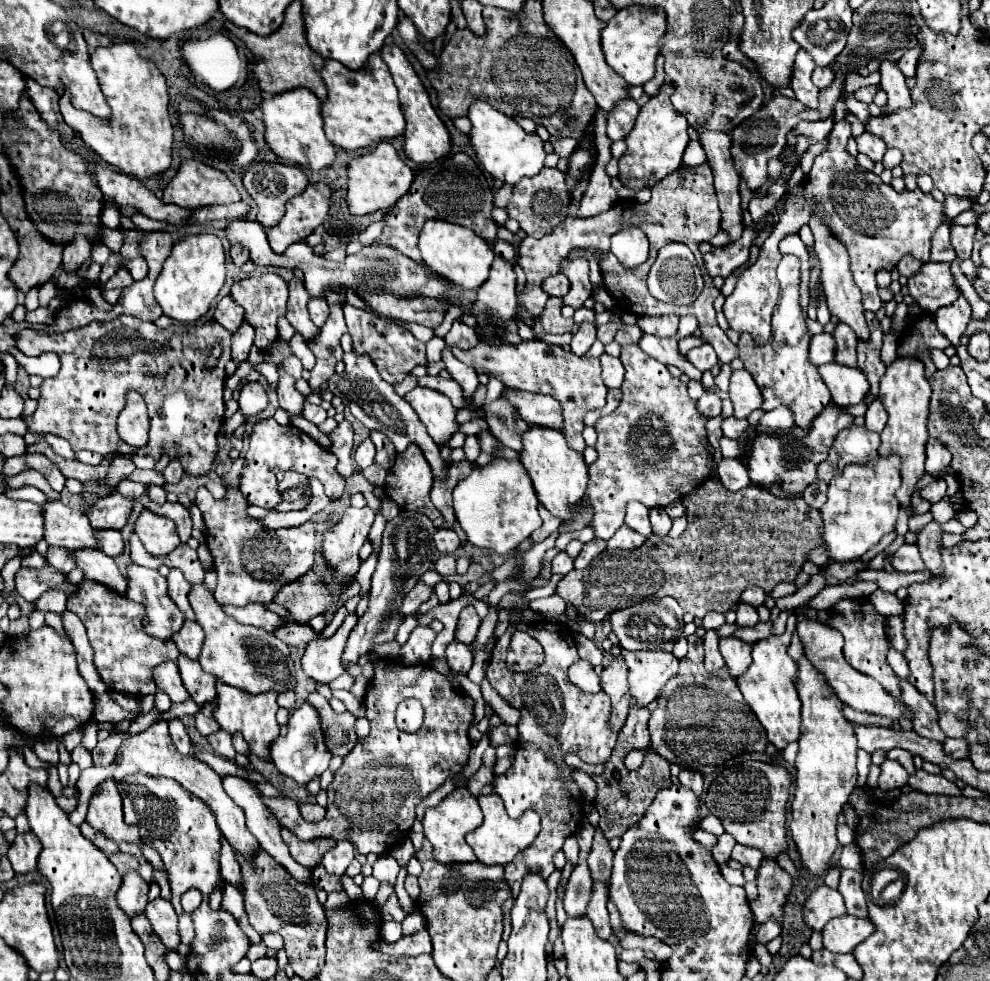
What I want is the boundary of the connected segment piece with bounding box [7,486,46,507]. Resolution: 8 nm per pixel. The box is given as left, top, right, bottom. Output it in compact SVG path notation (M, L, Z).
M24 486L20 489L13 489L9 487L7 494L9 494L9 498L33 501L42 507L46 502L45 494L33 486Z

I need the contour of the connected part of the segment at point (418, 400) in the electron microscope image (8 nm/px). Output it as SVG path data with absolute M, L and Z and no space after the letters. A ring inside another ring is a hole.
M417 386L407 392L407 402L413 406L419 420L427 426L429 436L437 444L447 444L459 430L459 424L455 422L455 408L445 394Z

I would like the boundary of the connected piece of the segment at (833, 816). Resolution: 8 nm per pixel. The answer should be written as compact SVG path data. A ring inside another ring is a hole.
M805 656L797 662L795 684L797 684L799 700L803 704L803 712L801 712L801 740L795 760L797 790L791 804L793 820L789 828L805 868L813 874L821 874L825 870L825 864L839 846L835 836L837 818L857 782L857 768L855 768L857 738L853 726L845 720L841 712L843 702L837 698L825 676L817 672Z

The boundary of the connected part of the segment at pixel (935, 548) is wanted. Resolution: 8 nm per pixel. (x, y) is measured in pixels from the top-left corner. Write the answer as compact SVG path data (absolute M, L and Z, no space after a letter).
M929 522L921 532L919 532L919 540L917 546L921 550L921 558L925 562L925 566L931 570L931 574L939 574L941 572L941 562L939 562L939 548L941 548L941 524L937 522Z

